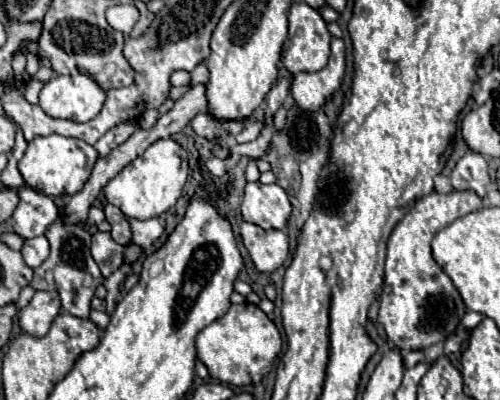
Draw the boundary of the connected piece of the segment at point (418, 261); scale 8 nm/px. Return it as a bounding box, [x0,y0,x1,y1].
[377,192,483,350]

